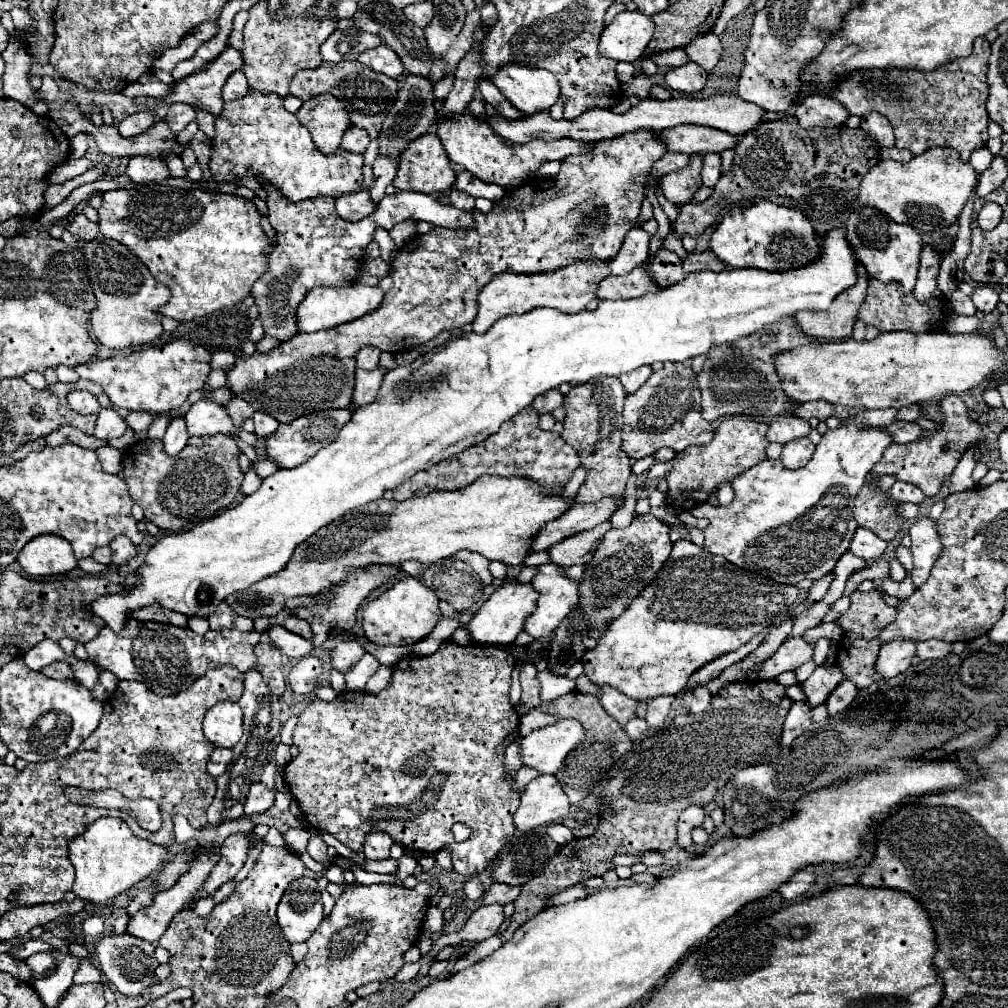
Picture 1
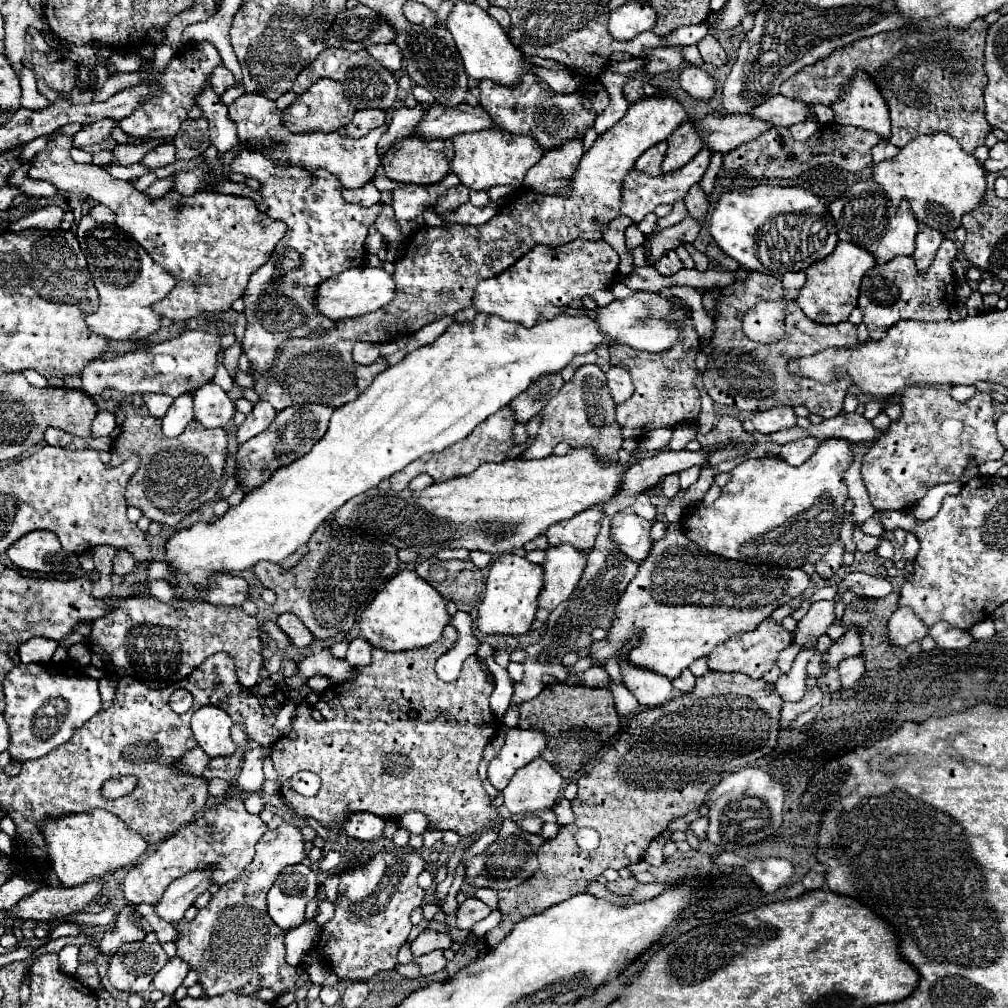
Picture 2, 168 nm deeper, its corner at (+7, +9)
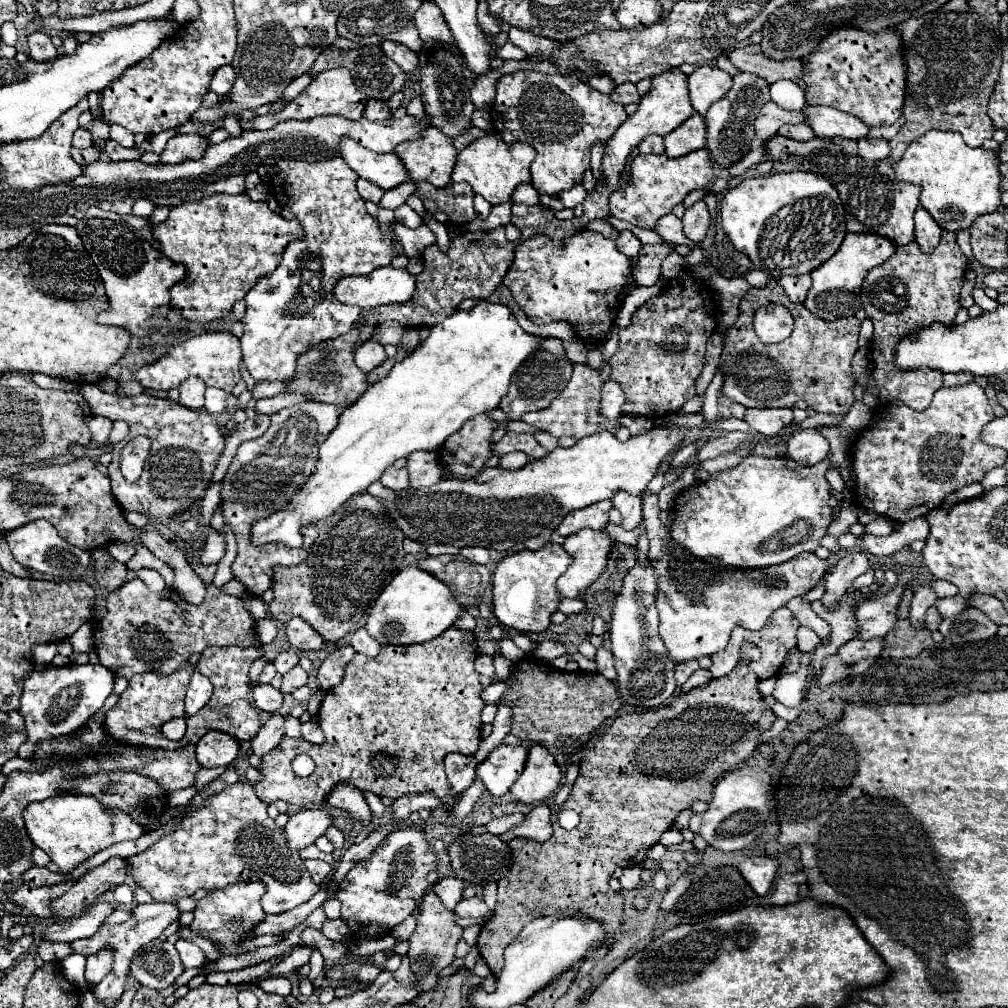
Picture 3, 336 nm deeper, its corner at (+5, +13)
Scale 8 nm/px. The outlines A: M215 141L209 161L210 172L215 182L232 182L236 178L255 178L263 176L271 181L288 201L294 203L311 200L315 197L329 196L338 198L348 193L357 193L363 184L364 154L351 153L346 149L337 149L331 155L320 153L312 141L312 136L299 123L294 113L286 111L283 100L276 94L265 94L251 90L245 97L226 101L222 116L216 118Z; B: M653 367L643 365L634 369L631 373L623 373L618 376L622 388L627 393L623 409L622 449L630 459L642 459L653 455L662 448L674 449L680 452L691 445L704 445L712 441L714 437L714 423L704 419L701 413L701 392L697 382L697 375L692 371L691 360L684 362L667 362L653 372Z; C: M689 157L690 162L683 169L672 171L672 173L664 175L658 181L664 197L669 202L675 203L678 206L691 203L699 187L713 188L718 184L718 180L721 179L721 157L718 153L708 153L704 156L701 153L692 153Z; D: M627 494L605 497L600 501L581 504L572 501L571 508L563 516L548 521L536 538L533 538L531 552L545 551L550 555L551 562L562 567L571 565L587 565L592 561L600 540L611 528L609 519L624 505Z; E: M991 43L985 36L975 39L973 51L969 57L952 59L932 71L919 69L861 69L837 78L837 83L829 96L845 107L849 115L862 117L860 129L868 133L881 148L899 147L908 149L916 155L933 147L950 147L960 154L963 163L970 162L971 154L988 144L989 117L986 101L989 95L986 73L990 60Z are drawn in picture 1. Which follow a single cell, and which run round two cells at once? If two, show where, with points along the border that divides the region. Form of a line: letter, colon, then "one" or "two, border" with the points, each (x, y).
A: one
B: two, border (653, 372), (634, 392), (627, 395)
C: two, border (703, 156), (700, 169), (701, 185)
D: two, border (608, 521), (606, 520), (591, 528), (570, 534), (547, 550)
E: two, border (862, 117), (870, 110), (879, 112), (891, 126), (895, 145)

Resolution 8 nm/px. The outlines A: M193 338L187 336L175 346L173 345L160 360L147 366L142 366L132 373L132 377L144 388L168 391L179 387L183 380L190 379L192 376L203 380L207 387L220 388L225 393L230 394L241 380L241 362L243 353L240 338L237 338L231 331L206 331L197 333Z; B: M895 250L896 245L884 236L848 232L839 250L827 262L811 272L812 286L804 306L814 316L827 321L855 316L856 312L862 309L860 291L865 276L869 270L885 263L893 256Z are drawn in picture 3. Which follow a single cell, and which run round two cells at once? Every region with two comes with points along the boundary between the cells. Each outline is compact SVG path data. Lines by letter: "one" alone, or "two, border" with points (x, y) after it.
A: one
B: one

